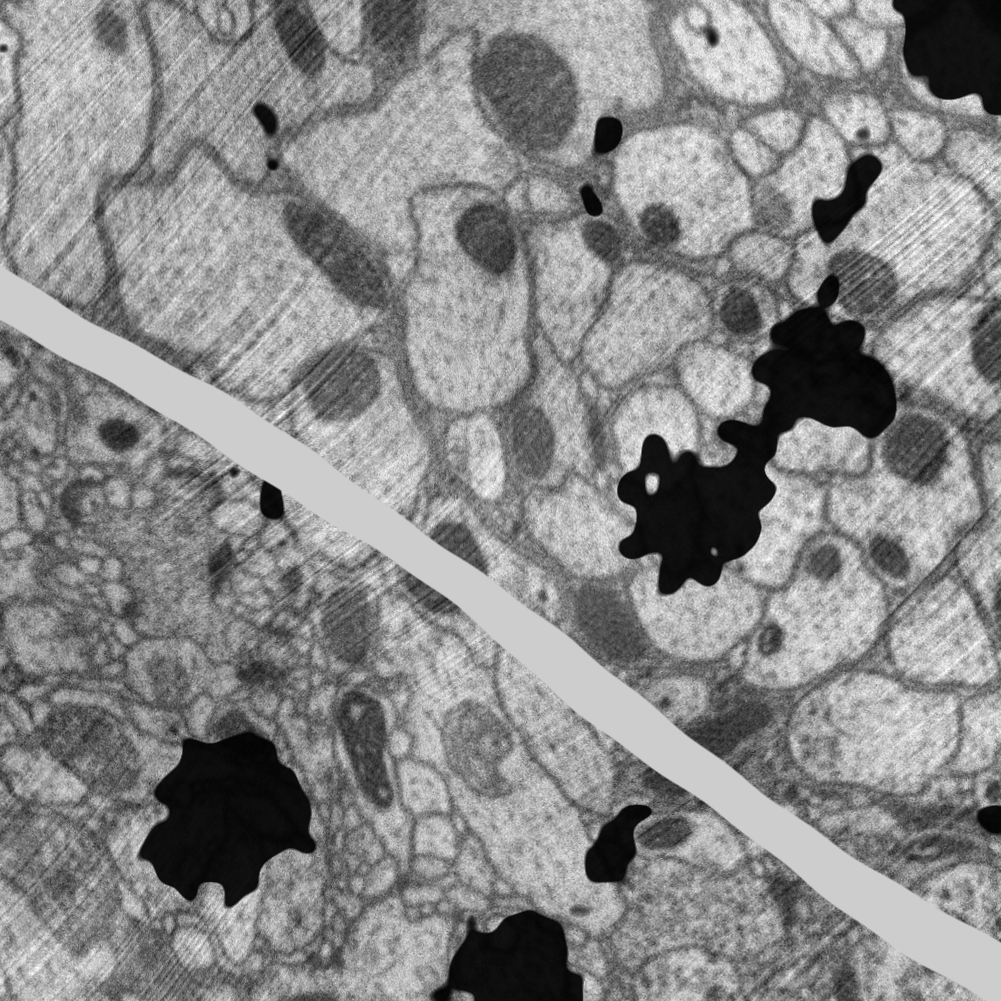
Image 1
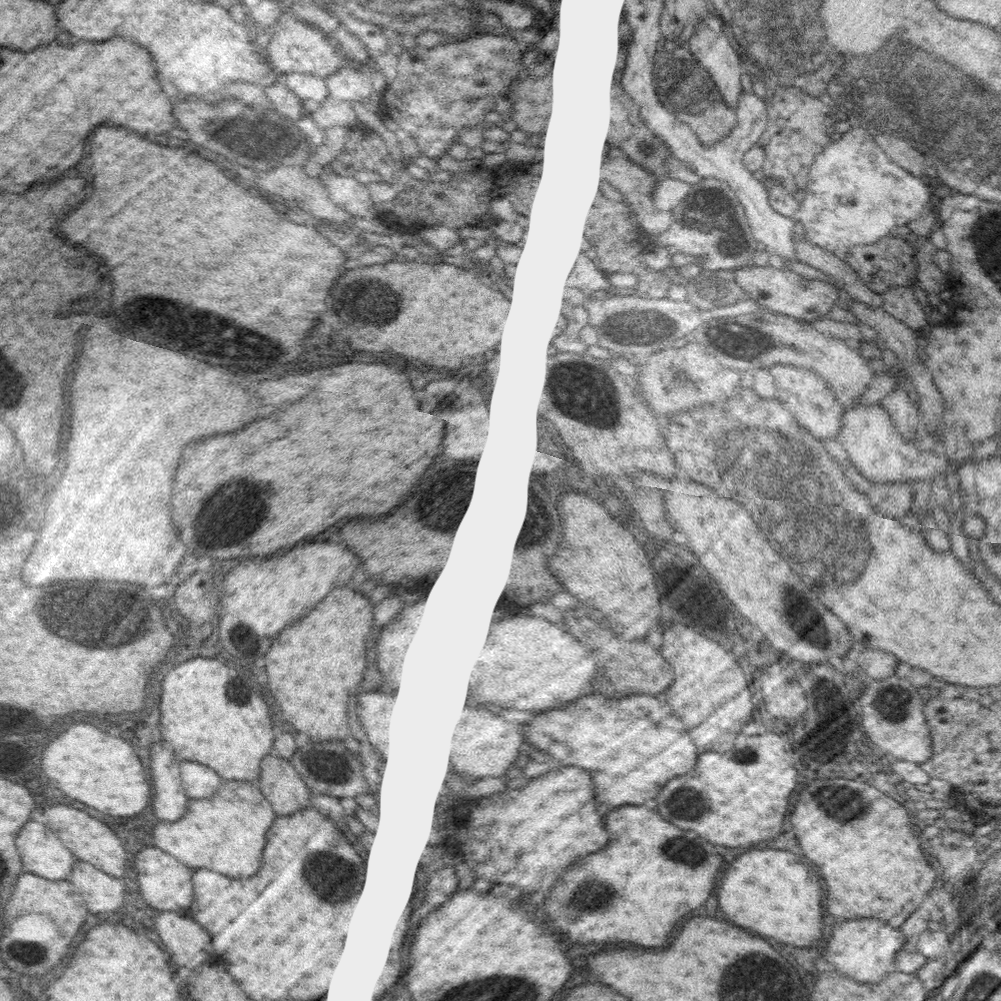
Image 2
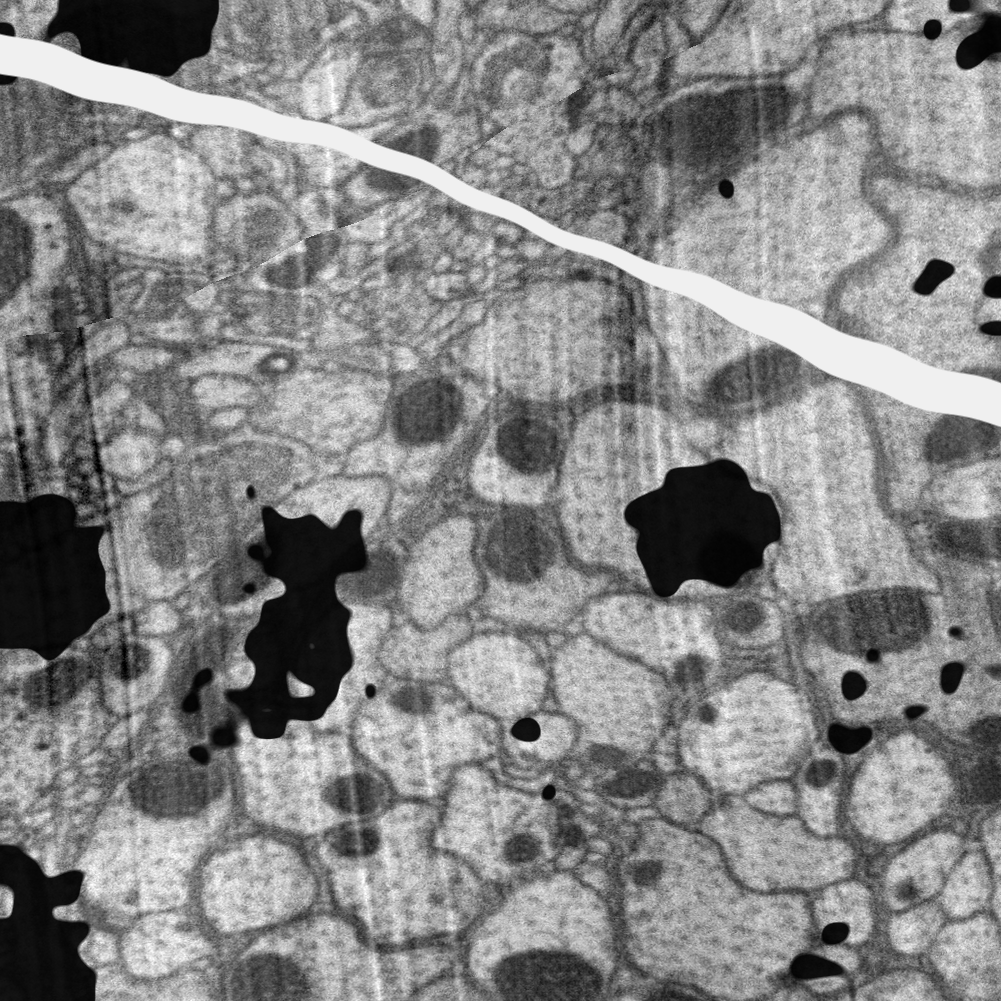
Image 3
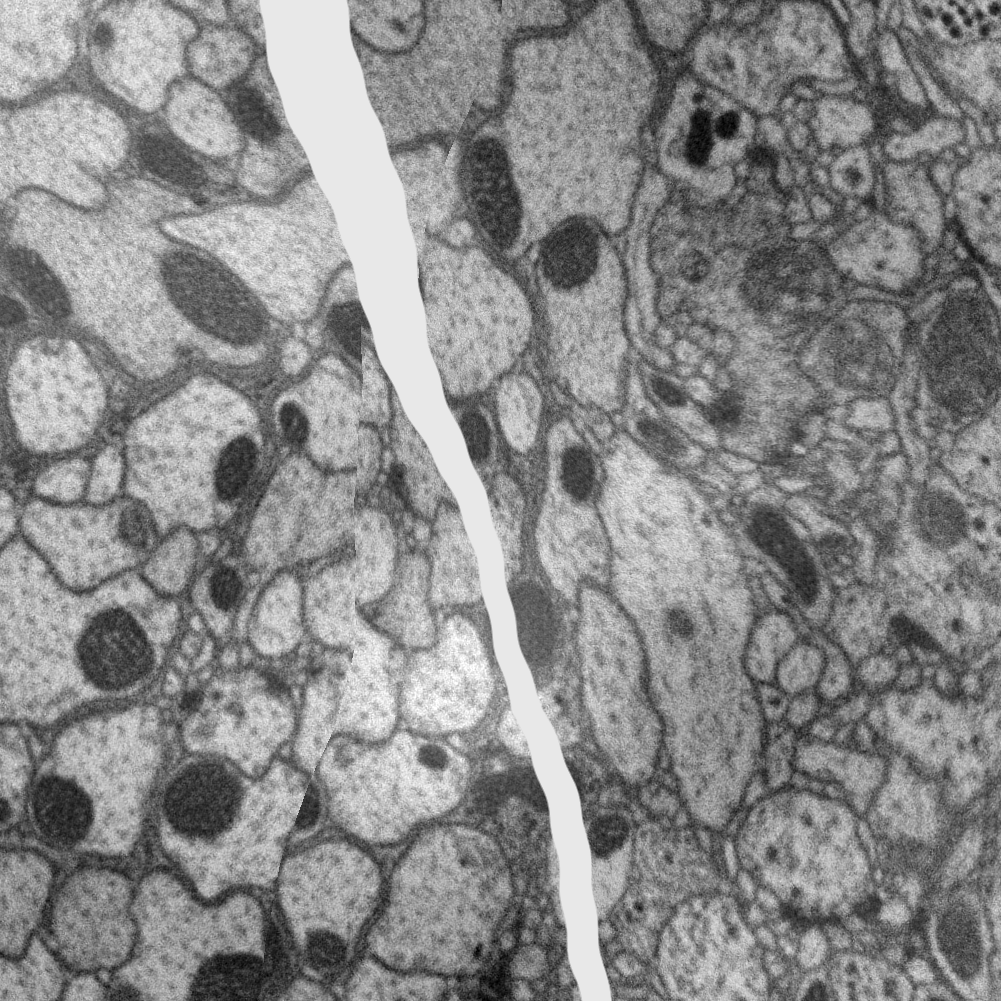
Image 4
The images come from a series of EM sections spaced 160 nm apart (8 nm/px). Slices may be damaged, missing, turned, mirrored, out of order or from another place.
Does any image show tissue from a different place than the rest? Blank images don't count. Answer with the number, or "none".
none

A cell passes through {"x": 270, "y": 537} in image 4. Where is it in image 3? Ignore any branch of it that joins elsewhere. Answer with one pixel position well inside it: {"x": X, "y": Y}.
{"x": 616, "y": 701}

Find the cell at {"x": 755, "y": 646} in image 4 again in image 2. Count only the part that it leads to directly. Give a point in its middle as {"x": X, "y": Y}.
{"x": 811, "y": 401}

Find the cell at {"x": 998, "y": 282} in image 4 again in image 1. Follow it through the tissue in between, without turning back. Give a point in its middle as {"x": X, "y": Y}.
{"x": 36, "y": 776}

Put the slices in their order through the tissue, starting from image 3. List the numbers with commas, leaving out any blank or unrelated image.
3, 2, 1, 4

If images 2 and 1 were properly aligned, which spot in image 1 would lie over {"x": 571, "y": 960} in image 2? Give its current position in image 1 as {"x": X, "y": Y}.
{"x": 973, "y": 417}

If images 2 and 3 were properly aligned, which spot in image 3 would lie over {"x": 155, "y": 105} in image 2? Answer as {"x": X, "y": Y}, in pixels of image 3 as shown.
{"x": 806, "y": 91}

